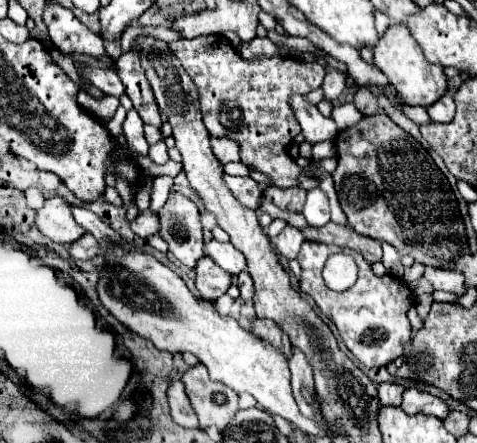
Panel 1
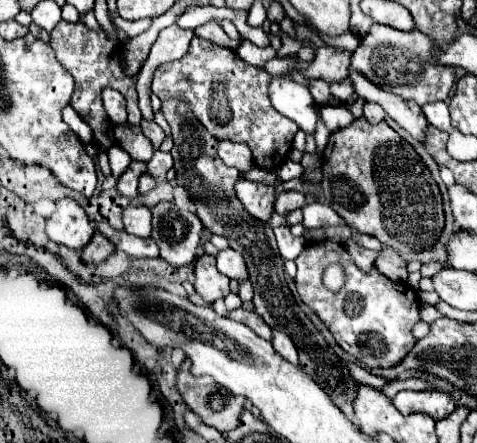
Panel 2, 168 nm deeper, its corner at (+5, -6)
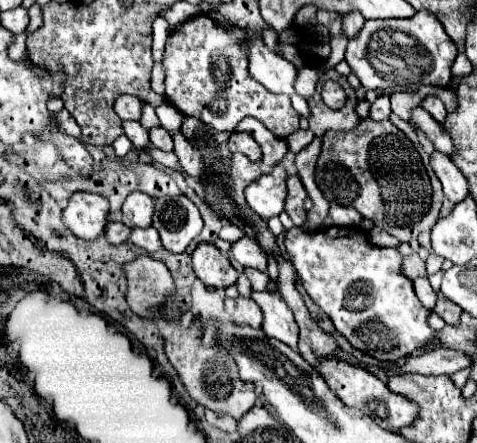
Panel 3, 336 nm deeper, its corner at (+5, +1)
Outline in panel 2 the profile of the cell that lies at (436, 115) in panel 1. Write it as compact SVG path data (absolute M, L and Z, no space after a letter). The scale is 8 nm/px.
M437 102L437 104L427 104L423 106L423 114L427 122L439 130L451 130L451 120L449 120L449 106L447 102Z

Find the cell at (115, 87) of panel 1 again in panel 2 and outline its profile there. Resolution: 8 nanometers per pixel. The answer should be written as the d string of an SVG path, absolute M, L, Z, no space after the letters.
M103 88L101 96L103 96L105 112L111 118L111 122L115 122L115 124L127 122L127 110L125 110L125 98L123 98L123 94L117 92L117 90L113 90L113 88Z

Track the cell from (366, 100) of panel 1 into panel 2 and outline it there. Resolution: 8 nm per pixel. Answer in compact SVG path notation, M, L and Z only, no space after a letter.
M367 102L363 110L365 110L365 118L367 118L371 124L375 124L375 122L381 122L381 120L385 118L385 112L383 112L383 108L381 108L381 106L377 106L377 104L371 104L371 102Z

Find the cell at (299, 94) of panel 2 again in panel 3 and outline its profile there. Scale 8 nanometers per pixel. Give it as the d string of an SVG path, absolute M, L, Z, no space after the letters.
M249 35L247 45L249 45L249 55L247 55L249 75L255 81L263 83L273 93L293 95L295 93L293 81L297 69L289 61L279 57L275 51L267 49L261 35Z

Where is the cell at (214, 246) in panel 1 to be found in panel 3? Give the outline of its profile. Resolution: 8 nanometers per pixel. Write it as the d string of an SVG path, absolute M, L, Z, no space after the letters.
M245 235L243 239L235 241L231 253L243 267L267 271L267 253L259 247L259 243L251 235Z

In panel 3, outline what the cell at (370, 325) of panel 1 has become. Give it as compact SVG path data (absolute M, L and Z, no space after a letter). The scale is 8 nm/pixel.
M293 227L287 231L285 249L309 297L333 319L335 329L347 337L355 349L375 355L379 361L393 363L397 359L409 357L435 337L435 329L431 329L427 323L429 309L421 305L413 291L413 281L403 273L403 255L397 249L373 245L363 229L327 227L315 233L305 233L299 227Z

